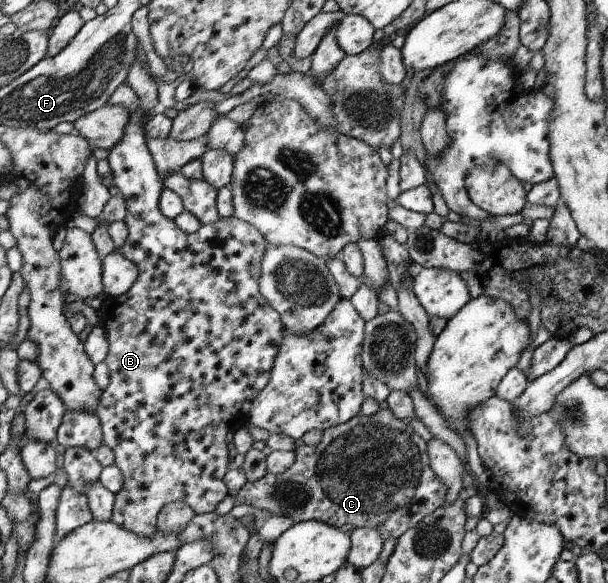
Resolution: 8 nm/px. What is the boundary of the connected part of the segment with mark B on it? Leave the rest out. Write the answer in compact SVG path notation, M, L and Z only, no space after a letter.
M137 105L129 112L128 120L124 125L121 139L109 150L107 161L111 168L111 178L119 193L125 200L127 215L124 222L128 227L126 242L120 251L138 267L138 278L127 293L115 297L106 297L99 308L99 319L104 323L108 337L108 354L105 359L110 371L110 380L100 399L100 405L95 413L102 422L104 444L114 453L114 464L121 470L124 477L123 487L114 494L114 508L112 521L119 527L134 532L135 535L151 538L159 530L157 528L158 515L171 502L185 502L196 514L208 514L215 511L215 507L227 497L227 465L229 465L229 451L227 451L227 433L233 429L237 431L248 424L248 415L253 400L269 383L270 371L274 366L275 356L279 351L284 334L285 325L279 313L269 305L269 302L259 291L259 278L262 274L262 259L269 243L265 236L253 224L231 217L219 218L210 224L202 225L195 233L187 234L175 223L174 219L164 215L159 202L165 188L160 178L154 158L150 154L146 143L144 123L144 109Z

